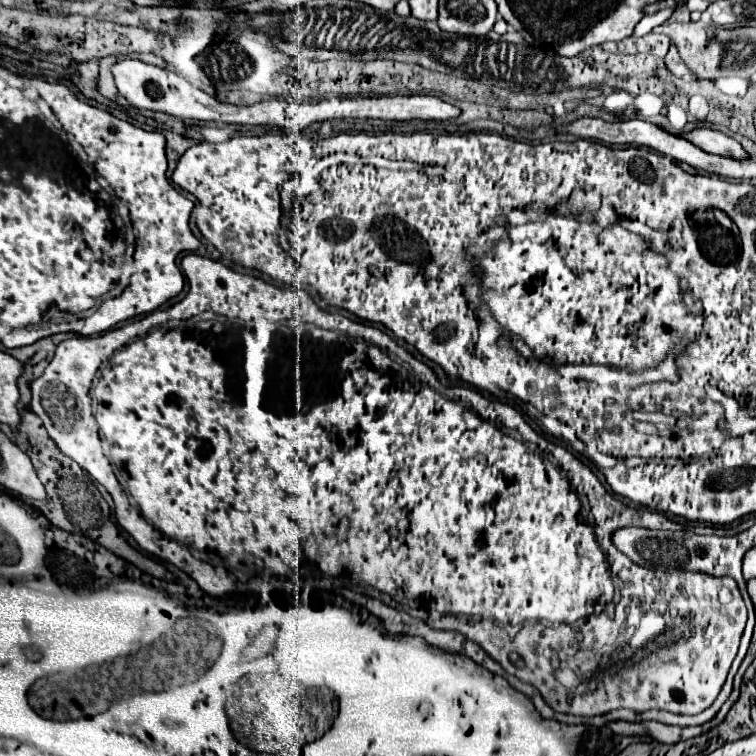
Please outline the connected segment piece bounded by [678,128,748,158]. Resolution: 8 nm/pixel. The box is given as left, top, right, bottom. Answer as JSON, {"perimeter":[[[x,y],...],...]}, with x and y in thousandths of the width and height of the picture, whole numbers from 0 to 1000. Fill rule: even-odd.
{"perimeter":[[[918,169],[915,175],[902,175],[897,180],[905,183],[905,185],[910,185],[910,188],[915,188],[923,196],[929,196],[931,201],[968,206],[968,209],[989,209],[989,204],[981,198],[981,193],[976,193],[976,188],[971,188],[971,183],[960,180],[952,172]]]}

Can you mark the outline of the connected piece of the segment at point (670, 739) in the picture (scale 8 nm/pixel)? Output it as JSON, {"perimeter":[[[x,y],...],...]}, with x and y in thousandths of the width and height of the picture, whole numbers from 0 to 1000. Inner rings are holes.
{"perimeter":[[[849,955],[857,966],[857,971],[876,981],[876,984],[892,984],[897,979],[902,979],[902,966],[899,960],[884,960],[884,958],[873,958],[873,955]]]}

